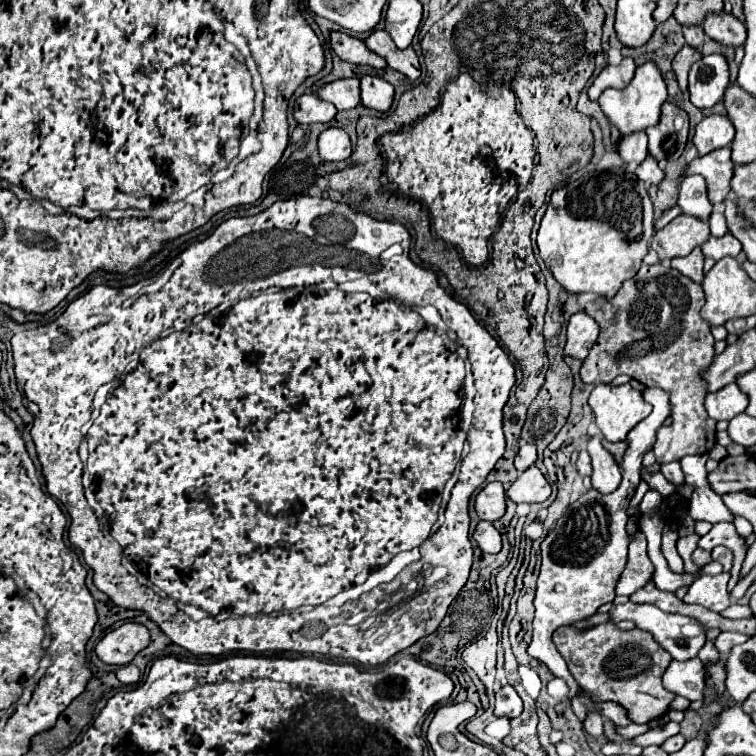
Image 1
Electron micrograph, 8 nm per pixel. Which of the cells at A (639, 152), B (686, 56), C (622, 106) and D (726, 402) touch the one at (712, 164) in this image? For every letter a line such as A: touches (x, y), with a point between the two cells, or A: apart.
A: apart
B: apart
C: apart
D: apart

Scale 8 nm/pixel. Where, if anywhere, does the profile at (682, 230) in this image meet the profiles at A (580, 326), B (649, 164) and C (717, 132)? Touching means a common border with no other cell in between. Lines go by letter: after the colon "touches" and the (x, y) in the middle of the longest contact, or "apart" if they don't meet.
A: apart
B: apart
C: apart

